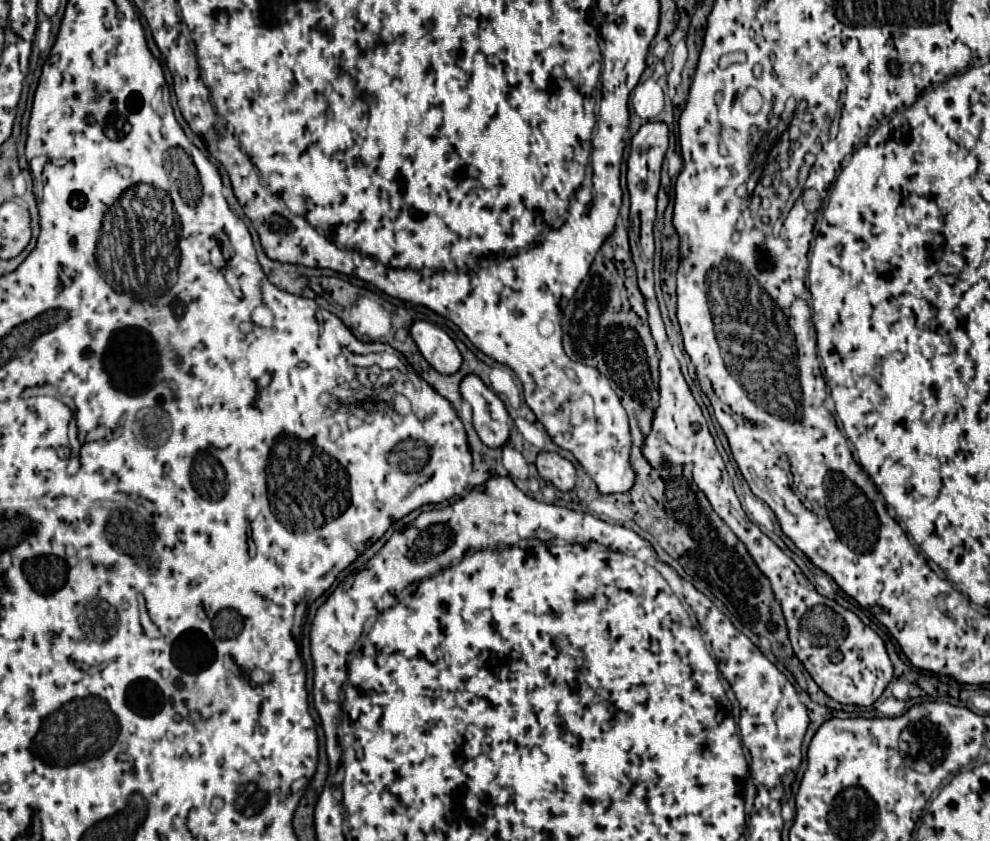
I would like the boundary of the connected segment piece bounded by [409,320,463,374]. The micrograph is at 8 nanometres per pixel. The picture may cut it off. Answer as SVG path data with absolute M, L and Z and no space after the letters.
M417 320L409 328L411 338L419 346L423 358L441 374L455 374L463 362L455 342L435 324Z

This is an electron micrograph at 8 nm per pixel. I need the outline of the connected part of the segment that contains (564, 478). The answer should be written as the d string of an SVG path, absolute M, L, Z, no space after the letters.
M539 452L535 466L537 466L539 476L547 484L551 484L551 486L555 486L563 492L573 490L573 486L575 486L575 466L567 458L559 456L557 452Z

